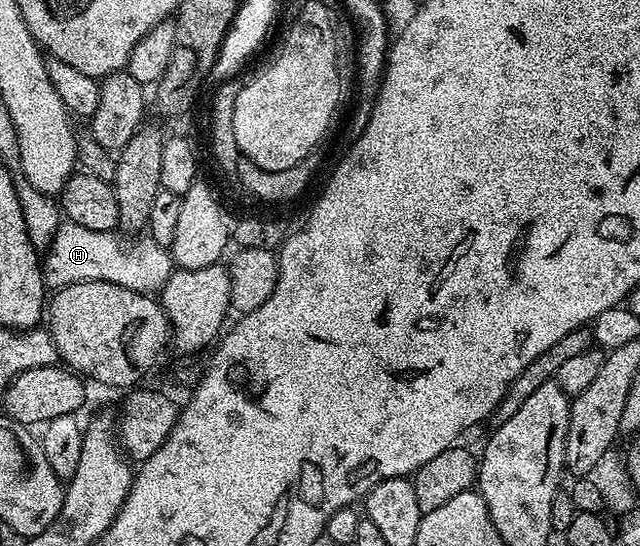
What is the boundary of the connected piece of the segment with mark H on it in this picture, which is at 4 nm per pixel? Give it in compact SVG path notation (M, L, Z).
M70 222L60 223L51 247L42 261L43 278L52 289L58 290L77 282L105 281L125 286L135 292L151 294L160 291L173 271L173 261L168 249L141 236L135 245L121 240L116 233L85 230Z

